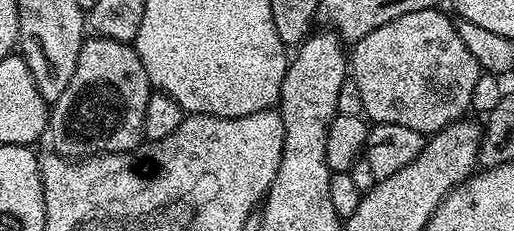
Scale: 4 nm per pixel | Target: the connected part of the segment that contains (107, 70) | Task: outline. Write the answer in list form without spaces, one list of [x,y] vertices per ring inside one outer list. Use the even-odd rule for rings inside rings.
[[[99,36],[85,37],[78,52],[78,64],[74,64],[74,76],[70,76],[66,92],[58,96],[50,110],[50,138],[52,134],[56,141],[55,153],[65,156],[95,156],[135,150],[145,141],[146,104],[152,93],[154,87],[148,81],[146,68],[142,68],[142,60],[135,45]]]

